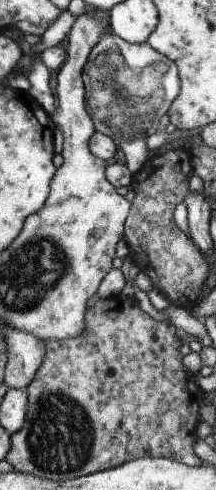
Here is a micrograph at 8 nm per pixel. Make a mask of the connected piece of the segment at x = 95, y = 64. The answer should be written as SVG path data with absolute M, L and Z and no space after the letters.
M109 30L100 35L98 42L90 49L82 71L82 86L84 87L84 104L93 122L96 132L109 136L119 150L119 157L134 174L148 159L145 140L158 130L158 121L166 113L173 99L178 94L180 83L176 65L163 54L157 53L146 41L140 44L130 44Z

